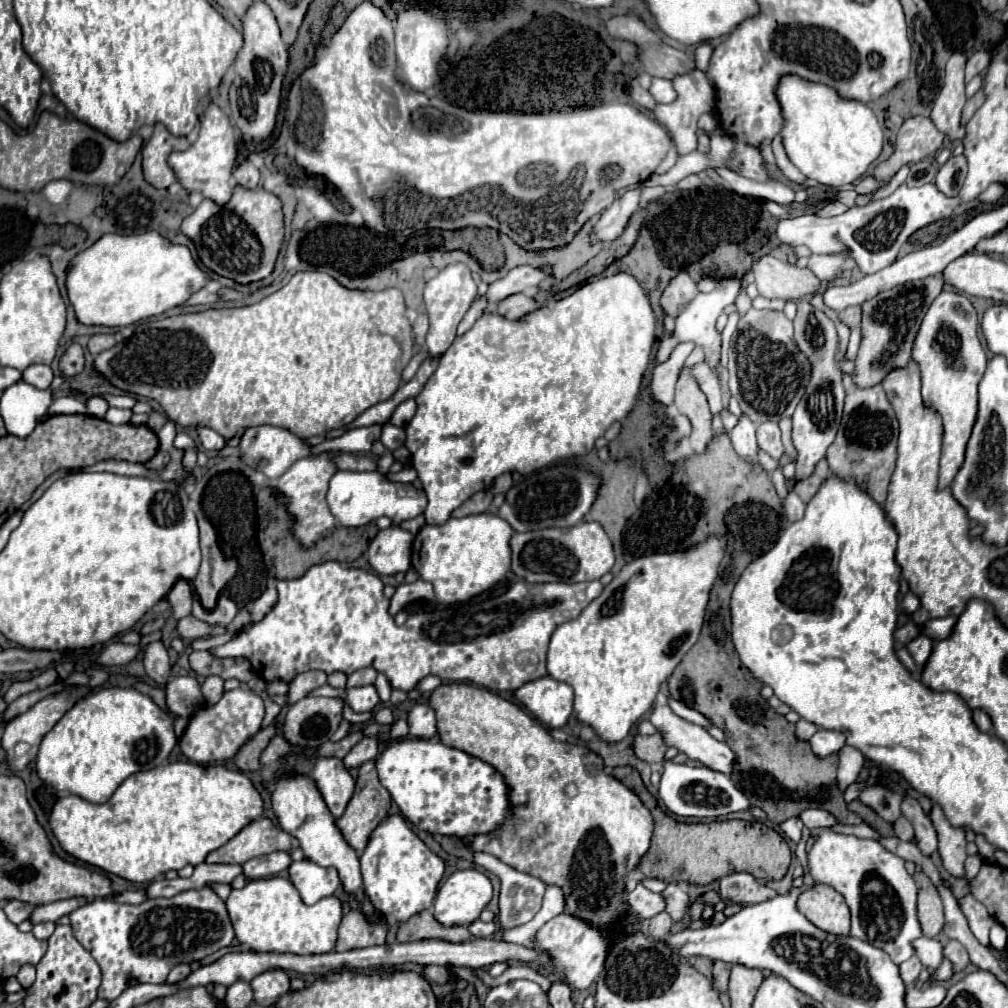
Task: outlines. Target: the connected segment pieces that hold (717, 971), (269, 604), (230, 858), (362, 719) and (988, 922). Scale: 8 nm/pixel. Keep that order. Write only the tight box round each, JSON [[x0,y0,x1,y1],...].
[[712,961,730,993],[250,579,278,623],[206,817,298,863],[344,705,374,725],[958,893,994,947]]

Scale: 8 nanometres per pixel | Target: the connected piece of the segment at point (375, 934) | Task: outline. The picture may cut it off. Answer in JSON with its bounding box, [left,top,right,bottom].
[336,909,388,951]

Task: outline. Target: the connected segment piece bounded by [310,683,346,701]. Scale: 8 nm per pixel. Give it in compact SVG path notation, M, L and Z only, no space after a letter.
M328 683L326 685L322 685L322 687L318 687L316 691L312 691L310 695L322 695L322 697L340 697L340 699L344 699L346 701L346 693L344 693L344 689L334 689L334 687L330 687Z

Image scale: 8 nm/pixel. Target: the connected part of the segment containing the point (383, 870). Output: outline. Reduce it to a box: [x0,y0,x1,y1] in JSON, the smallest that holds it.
[360,815,444,921]

